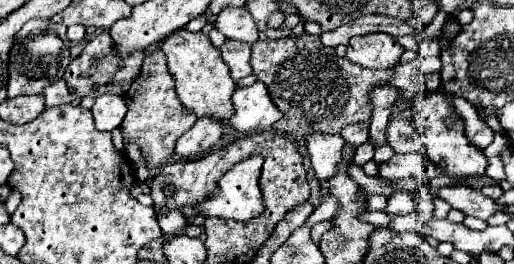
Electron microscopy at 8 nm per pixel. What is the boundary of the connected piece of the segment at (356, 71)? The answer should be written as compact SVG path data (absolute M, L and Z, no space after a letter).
M300 33L282 41L254 41L250 65L258 81L262 81L274 105L284 117L274 125L276 131L304 141L308 133L340 133L350 123L370 119L368 93L376 83L390 83L392 69L364 69L344 57L334 55L332 47L320 43L320 35Z

